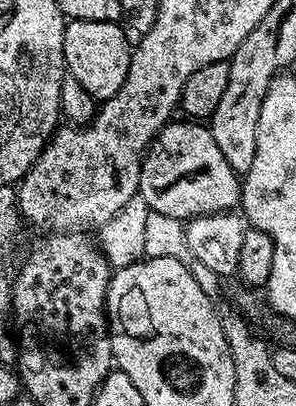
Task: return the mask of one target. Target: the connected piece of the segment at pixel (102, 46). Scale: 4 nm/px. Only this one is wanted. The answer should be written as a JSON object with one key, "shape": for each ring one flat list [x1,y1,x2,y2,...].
{"shape":[[71,20,64,30,64,58,69,76,76,78,88,94,99,102,111,100,124,86,124,78,128,78,130,69,131,41,126,41,127,29,121,23,112,22,80,22]]}

